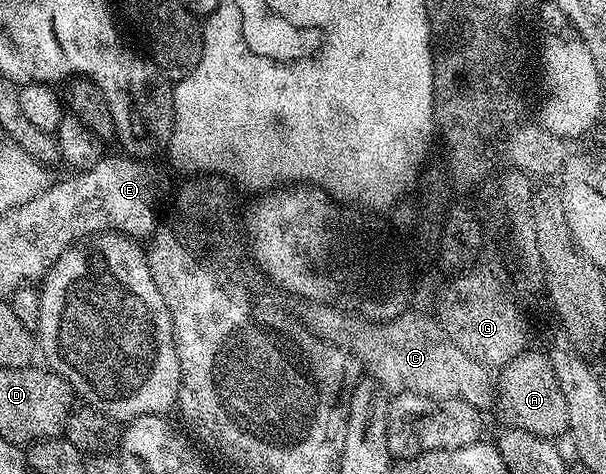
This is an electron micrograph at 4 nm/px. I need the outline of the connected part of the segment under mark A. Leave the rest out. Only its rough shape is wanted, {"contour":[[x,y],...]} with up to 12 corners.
{"contour":[[526,348],[499,369],[494,408],[509,429],[568,431],[547,353]]}

